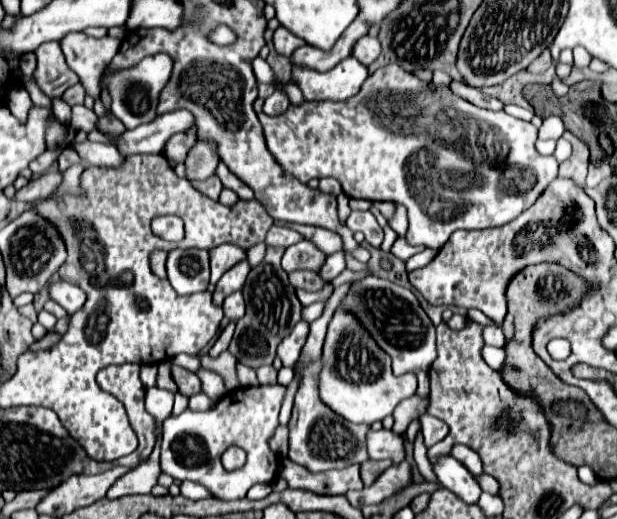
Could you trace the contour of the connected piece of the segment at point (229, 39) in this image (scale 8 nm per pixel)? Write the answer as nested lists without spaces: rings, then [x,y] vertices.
[[[220,24],[220,26],[216,26],[216,30],[210,30],[208,32],[208,38],[214,42],[214,44],[218,44],[218,46],[226,46],[226,44],[232,44],[232,42],[236,42],[236,34],[228,28],[228,26],[224,26],[224,24]]]

